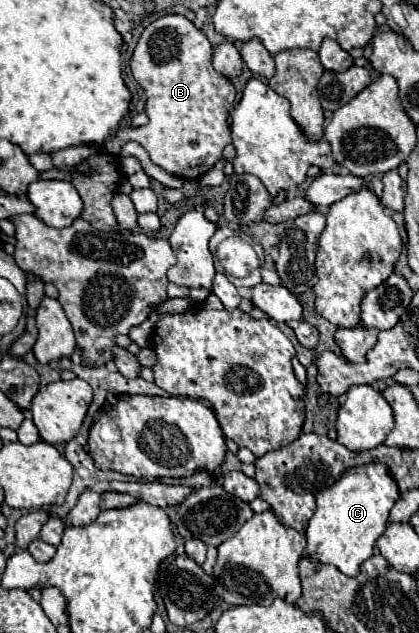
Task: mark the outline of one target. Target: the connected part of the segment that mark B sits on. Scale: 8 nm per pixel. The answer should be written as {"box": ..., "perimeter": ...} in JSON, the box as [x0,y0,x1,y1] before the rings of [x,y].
{"box":[103,16,235,182],"perimeter":[[[163,16],[157,18],[153,24],[149,24],[135,50],[131,56],[131,72],[133,78],[139,82],[139,86],[147,94],[145,102],[145,112],[149,116],[149,122],[139,128],[119,128],[117,136],[113,136],[103,150],[107,154],[119,156],[121,146],[125,140],[139,142],[151,156],[151,162],[161,166],[165,172],[183,178],[183,180],[193,180],[197,182],[207,170],[215,166],[215,162],[221,158],[223,148],[231,142],[231,130],[229,130],[229,112],[235,106],[235,88],[233,84],[223,76],[217,74],[215,68],[211,66],[211,54],[213,48],[207,40],[207,36],[193,26],[185,16]]]}

